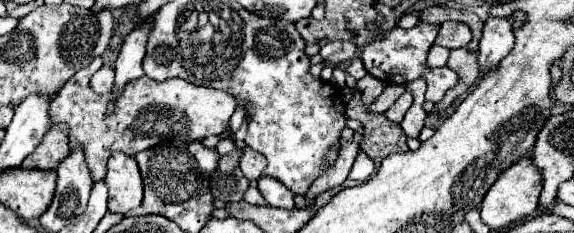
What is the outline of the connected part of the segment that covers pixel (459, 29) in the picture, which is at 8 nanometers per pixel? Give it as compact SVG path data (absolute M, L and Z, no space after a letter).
M447 20L441 24L441 32L435 40L437 46L445 46L445 48L461 48L467 46L471 40L471 30L463 24L463 22L453 22Z

